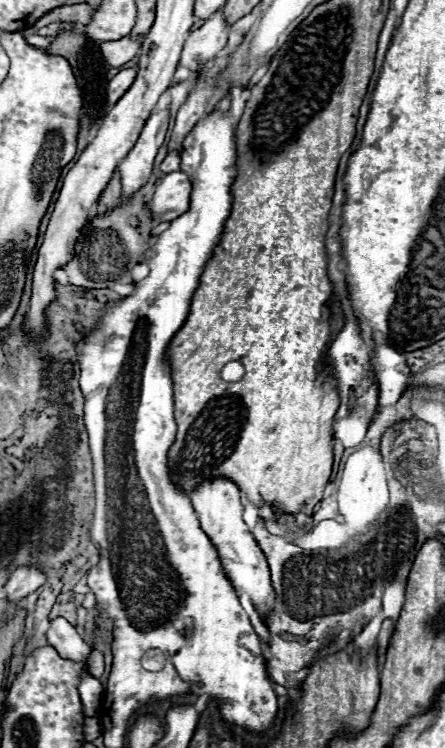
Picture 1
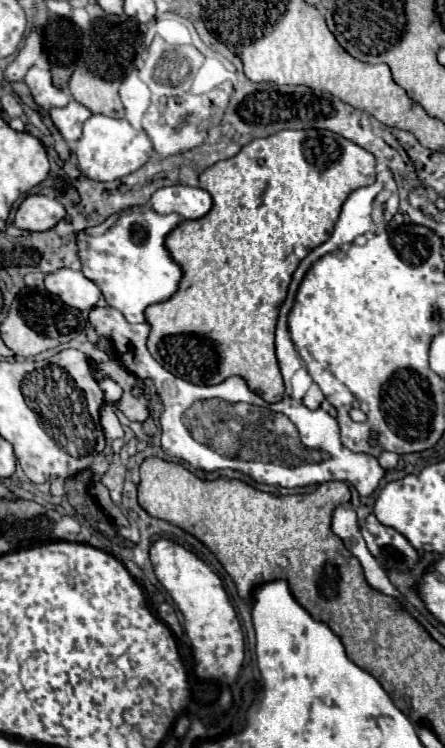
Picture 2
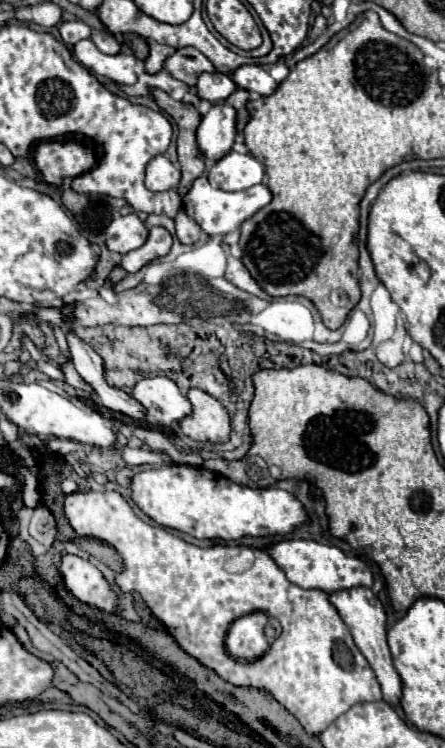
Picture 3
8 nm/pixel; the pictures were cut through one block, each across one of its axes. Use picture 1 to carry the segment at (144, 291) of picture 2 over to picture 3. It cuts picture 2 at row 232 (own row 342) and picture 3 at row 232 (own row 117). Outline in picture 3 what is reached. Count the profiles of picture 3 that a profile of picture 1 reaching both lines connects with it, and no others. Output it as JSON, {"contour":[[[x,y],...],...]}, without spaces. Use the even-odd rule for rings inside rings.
{"contour":[[[200,176],[182,202],[184,202],[184,210],[188,212],[188,216],[194,218],[208,236],[214,236],[214,234],[234,232],[236,228],[240,228],[244,220],[254,216],[254,212],[264,208],[270,200],[272,200],[272,192],[266,184],[256,184],[254,188],[246,188],[240,192],[224,192],[224,190],[212,188],[206,176]]]}

